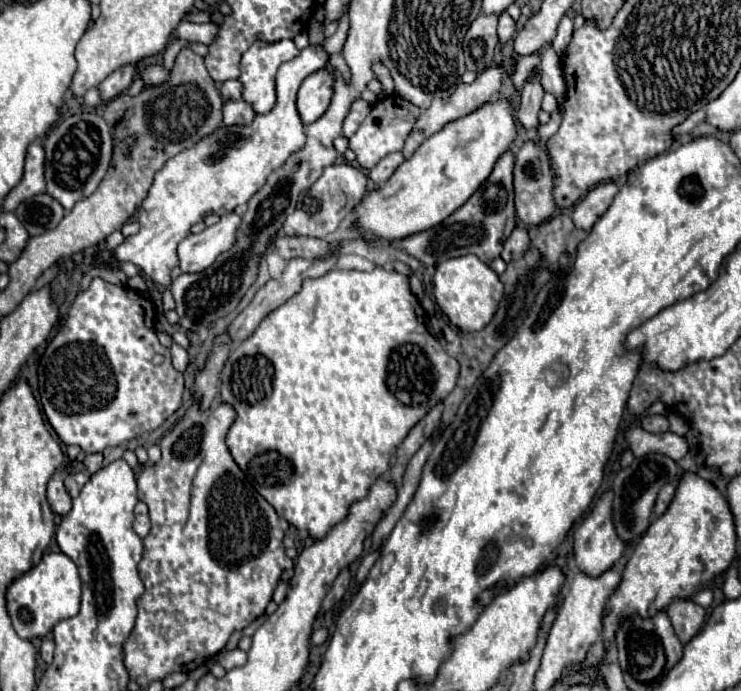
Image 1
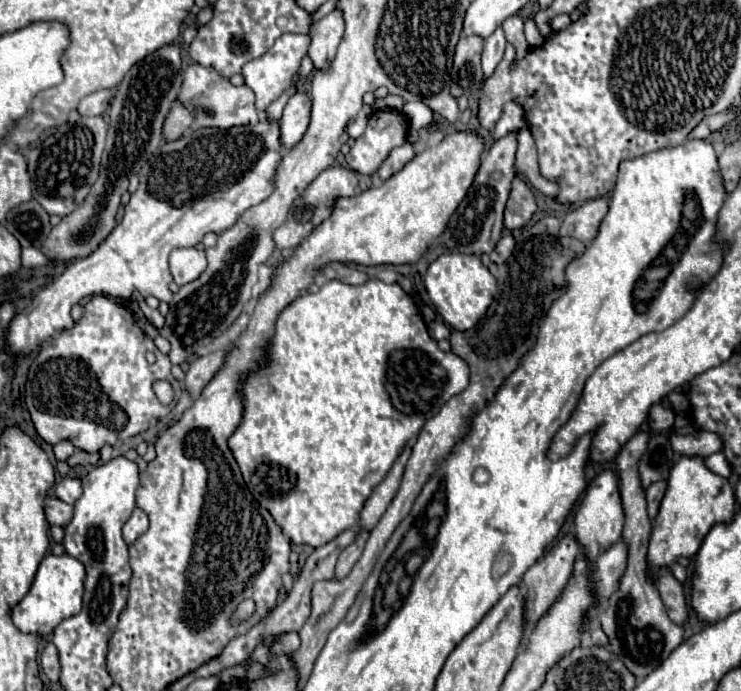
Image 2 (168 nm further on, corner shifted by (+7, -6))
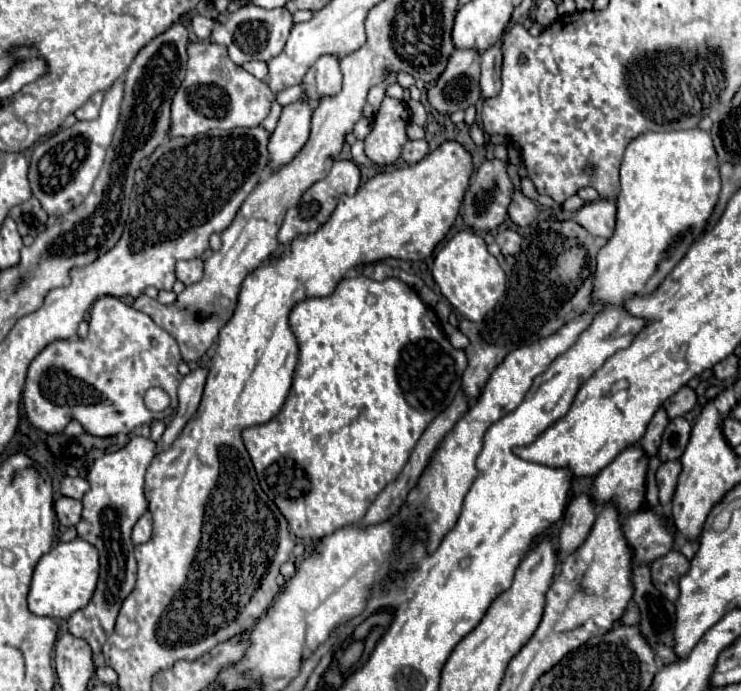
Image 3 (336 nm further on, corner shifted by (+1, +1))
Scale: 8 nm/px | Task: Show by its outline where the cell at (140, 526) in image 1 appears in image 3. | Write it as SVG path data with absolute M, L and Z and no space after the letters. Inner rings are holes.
M144 512L144 514L140 516L140 520L134 524L132 542L134 542L134 544L142 544L142 542L150 540L150 534L152 534L152 514L150 514L150 512Z

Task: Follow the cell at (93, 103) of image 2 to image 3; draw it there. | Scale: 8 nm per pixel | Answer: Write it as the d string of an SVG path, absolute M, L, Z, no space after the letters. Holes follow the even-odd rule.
M96 92L82 108L78 108L78 110L74 112L74 116L76 116L78 120L94 120L94 118L98 116L98 110L100 110L100 106L102 106L102 100L104 100L104 92Z

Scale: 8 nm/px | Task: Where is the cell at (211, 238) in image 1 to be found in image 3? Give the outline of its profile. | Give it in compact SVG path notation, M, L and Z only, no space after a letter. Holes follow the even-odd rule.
M192 258L192 260L176 262L176 276L186 286L198 282L204 276L204 260L202 258Z

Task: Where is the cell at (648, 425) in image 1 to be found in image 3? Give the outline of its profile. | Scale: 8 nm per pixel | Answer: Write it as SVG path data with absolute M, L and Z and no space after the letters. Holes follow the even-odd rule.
M688 386L680 388L674 396L670 396L666 402L664 402L664 410L668 414L668 418L678 418L678 416L684 416L688 414L696 404L696 394L694 390L690 390Z

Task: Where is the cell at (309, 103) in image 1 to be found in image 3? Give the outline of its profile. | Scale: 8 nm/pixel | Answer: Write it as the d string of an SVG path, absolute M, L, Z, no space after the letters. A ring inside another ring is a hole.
M298 100L284 106L280 122L272 132L272 144L268 144L272 156L272 170L278 170L280 166L288 164L306 144L310 134L310 118L312 110L306 100Z

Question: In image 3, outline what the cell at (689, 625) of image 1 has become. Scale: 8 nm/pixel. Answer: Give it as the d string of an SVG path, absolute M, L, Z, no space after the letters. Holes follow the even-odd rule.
M670 550L666 556L656 560L652 566L652 584L670 600L676 602L680 596L680 576L684 576L690 568L690 562L678 552Z

